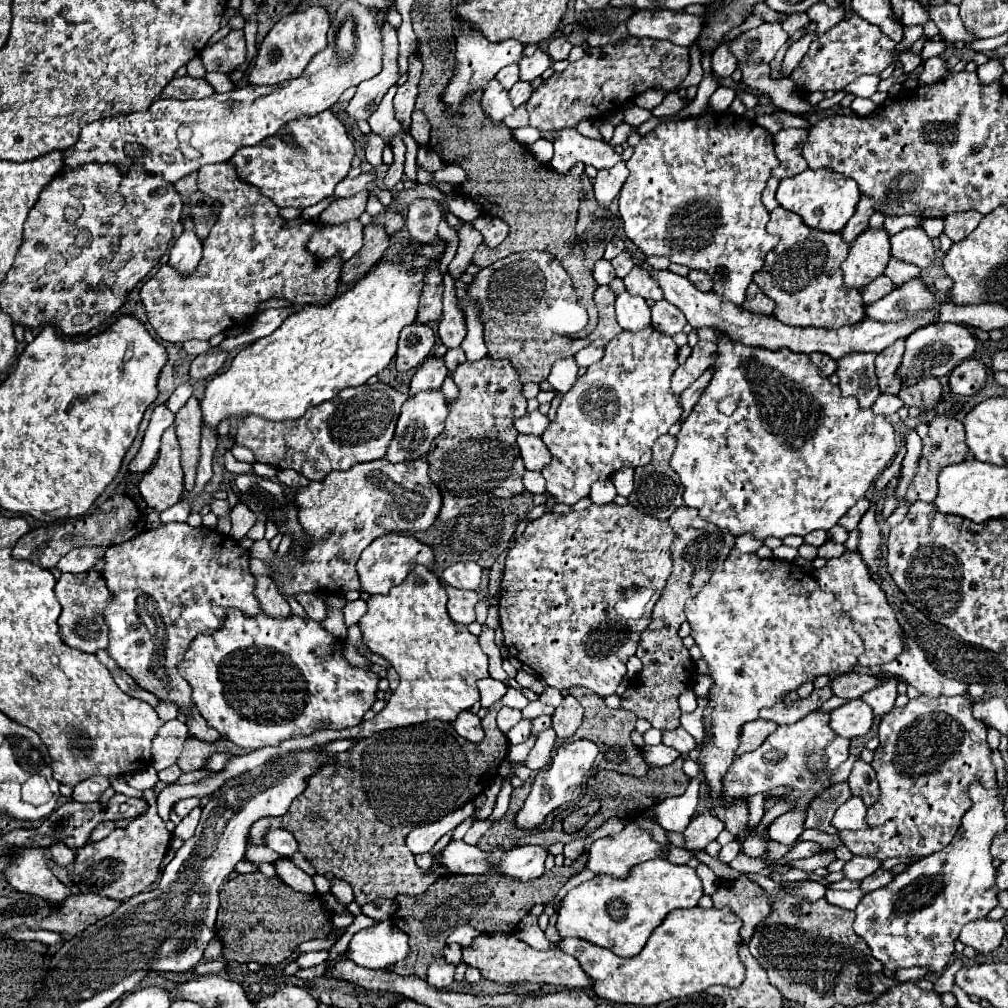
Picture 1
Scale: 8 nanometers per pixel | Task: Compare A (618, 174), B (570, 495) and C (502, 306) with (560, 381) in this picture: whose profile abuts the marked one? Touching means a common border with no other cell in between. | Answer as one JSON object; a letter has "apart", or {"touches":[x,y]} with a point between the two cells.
{"A":"apart","B":{"touches":[572,386]},"C":{"touches":[555,361]}}

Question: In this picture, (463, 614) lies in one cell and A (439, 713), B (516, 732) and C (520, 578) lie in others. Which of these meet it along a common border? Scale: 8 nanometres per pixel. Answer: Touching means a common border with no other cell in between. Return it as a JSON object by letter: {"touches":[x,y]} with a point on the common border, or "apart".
{"A":{"touches":[447,609]},"B":"apart","C":"apart"}

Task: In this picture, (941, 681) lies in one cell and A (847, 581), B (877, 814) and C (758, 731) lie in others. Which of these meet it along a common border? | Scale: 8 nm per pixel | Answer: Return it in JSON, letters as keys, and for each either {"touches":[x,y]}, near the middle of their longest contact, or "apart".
{"A":{"touches":[895,657]},"B":{"touches":[942,696]},"C":"apart"}

